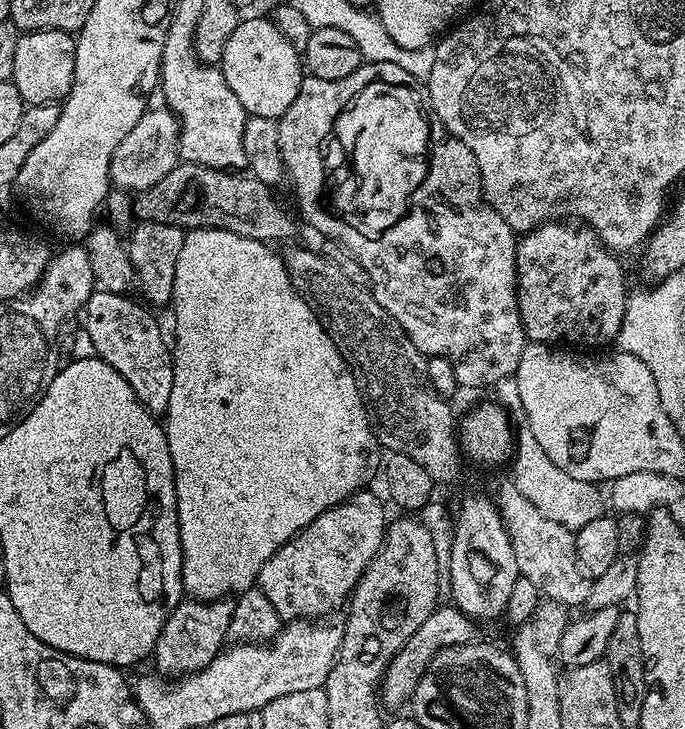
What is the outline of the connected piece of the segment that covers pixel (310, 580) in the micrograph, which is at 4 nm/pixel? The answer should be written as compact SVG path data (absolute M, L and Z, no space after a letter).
M368 491L356 492L349 500L318 514L262 566L258 586L270 598L270 606L278 610L281 621L316 622L347 605L362 574L380 553L390 523L383 502Z

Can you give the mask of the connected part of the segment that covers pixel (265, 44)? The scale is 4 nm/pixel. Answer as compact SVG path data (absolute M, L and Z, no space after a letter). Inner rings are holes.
M260 16L253 20L241 19L234 34L230 34L230 42L226 42L218 67L226 78L226 86L234 90L249 116L276 120L290 110L290 102L298 98L302 79L301 53L276 29L271 19L264 17L263 20Z

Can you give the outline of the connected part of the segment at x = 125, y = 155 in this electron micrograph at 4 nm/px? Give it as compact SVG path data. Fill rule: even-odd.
M167 106L149 107L111 156L109 181L119 191L144 192L179 164L180 122Z

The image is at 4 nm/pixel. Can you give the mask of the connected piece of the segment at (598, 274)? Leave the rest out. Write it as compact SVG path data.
M553 222L551 224L539 224L533 232L525 232L519 237L516 246L516 293L518 294L518 308L520 321L524 327L524 335L534 344L551 344L553 346L579 346L584 350L600 350L603 344L611 345L616 339L618 330L622 330L622 320L626 314L626 306L630 295L628 280L624 277L624 268L620 265L621 257L612 249L607 248L598 238L593 228L589 228L580 222Z

